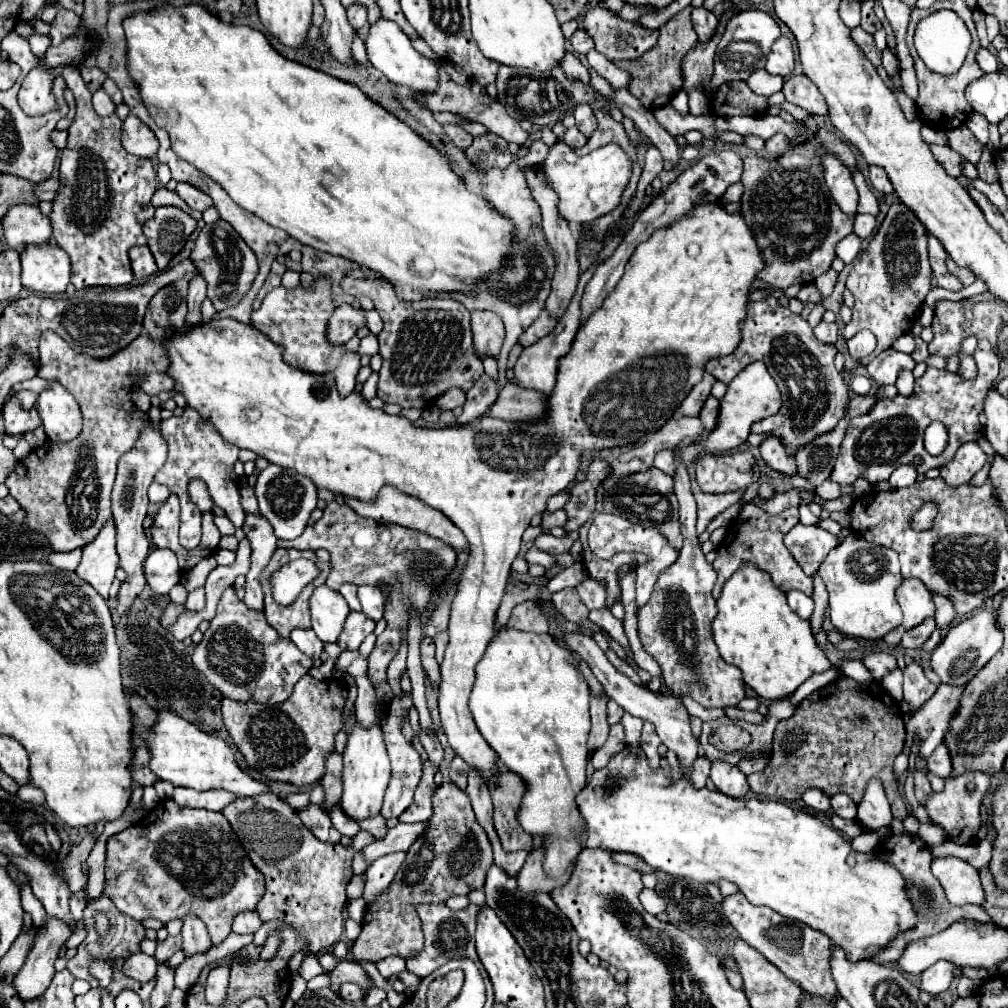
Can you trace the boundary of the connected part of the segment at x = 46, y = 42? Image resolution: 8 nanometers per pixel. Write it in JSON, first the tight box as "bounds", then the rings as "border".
{"bounds":[28,31,50,57],"border":[[[36,31],[30,35],[28,39],[30,47],[32,47],[32,53],[36,53],[38,57],[44,55],[44,51],[50,47],[50,35],[38,35]]]}

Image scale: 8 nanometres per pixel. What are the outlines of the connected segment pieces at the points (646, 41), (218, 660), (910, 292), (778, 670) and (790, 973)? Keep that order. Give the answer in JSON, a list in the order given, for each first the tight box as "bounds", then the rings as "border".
[{"bounds":[582,5,658,61],"border":[[[602,5],[592,7],[582,17],[582,25],[584,25],[584,31],[594,39],[596,51],[602,53],[610,61],[624,61],[624,59],[632,61],[632,59],[638,59],[640,55],[644,55],[658,41],[658,31],[656,29],[642,27],[636,21],[626,21],[620,15],[616,15],[614,11],[602,7]]]},{"bounds":[192,587,314,705],"border":[[[228,587],[218,603],[218,613],[210,621],[204,639],[192,655],[194,665],[210,679],[210,683],[230,699],[258,701],[276,705],[288,699],[296,681],[314,665],[290,639],[282,639],[264,619],[264,613],[252,611],[236,597],[236,589]]]},{"bounds":[844,203,932,367],"border":[[[894,203],[878,233],[854,263],[846,281],[846,289],[854,295],[854,307],[852,319],[844,329],[844,337],[852,337],[862,329],[870,329],[878,339],[876,349],[858,361],[862,367],[888,349],[894,339],[908,333],[910,317],[916,315],[932,287],[930,275],[932,269],[928,263],[926,231],[922,229],[918,217],[904,203]]]},{"bounds":[712,563,834,699],"border":[[[742,563],[740,569],[724,583],[722,595],[716,601],[718,603],[718,615],[712,621],[714,641],[718,645],[718,651],[726,663],[736,665],[742,675],[744,683],[752,687],[760,697],[764,699],[780,699],[794,693],[812,673],[822,673],[832,669],[834,665],[826,659],[826,655],[818,649],[814,635],[810,631],[810,623],[800,619],[794,611],[790,611],[786,603],[786,595],[776,589],[772,583],[772,577],[764,573],[754,563]]]},{"bounds":[722,893,836,1003],"border":[[[734,893],[724,897],[722,901],[724,913],[738,935],[756,951],[760,951],[768,961],[772,961],[788,979],[798,983],[804,991],[812,995],[820,995],[832,1003],[836,991],[836,983],[830,975],[830,939],[828,935],[808,927],[806,923],[792,921],[782,917],[768,907],[754,907],[742,893]]]}]

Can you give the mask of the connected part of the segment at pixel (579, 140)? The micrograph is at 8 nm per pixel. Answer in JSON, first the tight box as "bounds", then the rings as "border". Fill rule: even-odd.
{"bounds":[564,127,588,149],"border":[[[572,127],[572,129],[568,129],[566,135],[564,135],[564,143],[566,143],[568,147],[572,147],[572,149],[578,149],[578,147],[584,147],[584,145],[588,143],[588,139],[578,131],[578,127]]]}

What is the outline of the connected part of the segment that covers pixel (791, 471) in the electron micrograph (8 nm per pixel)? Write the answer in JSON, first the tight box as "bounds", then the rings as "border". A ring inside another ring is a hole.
{"bounds":[760,437,798,475],"border":[[[768,437],[760,445],[760,454],[772,469],[776,469],[780,473],[786,473],[786,475],[796,475],[798,473],[796,459],[788,453],[788,449],[784,447],[784,443],[780,439]]]}

